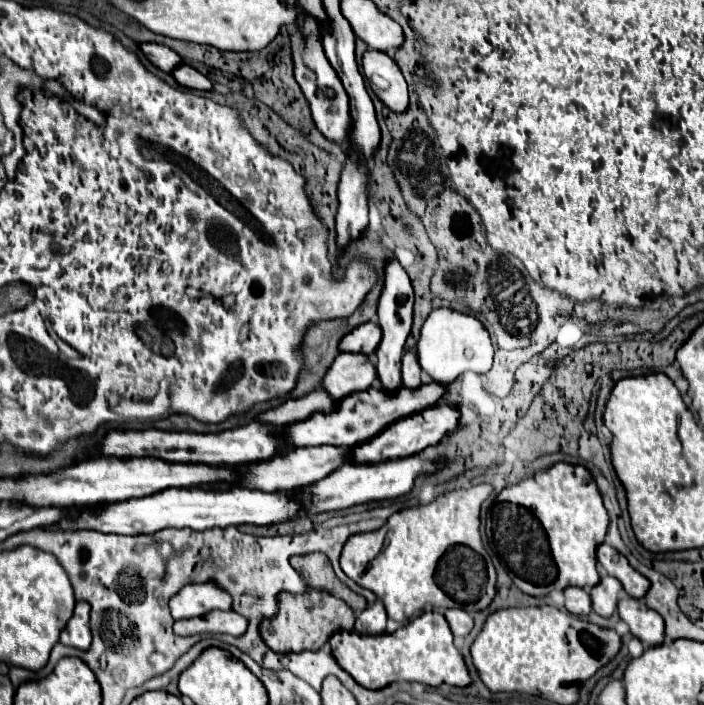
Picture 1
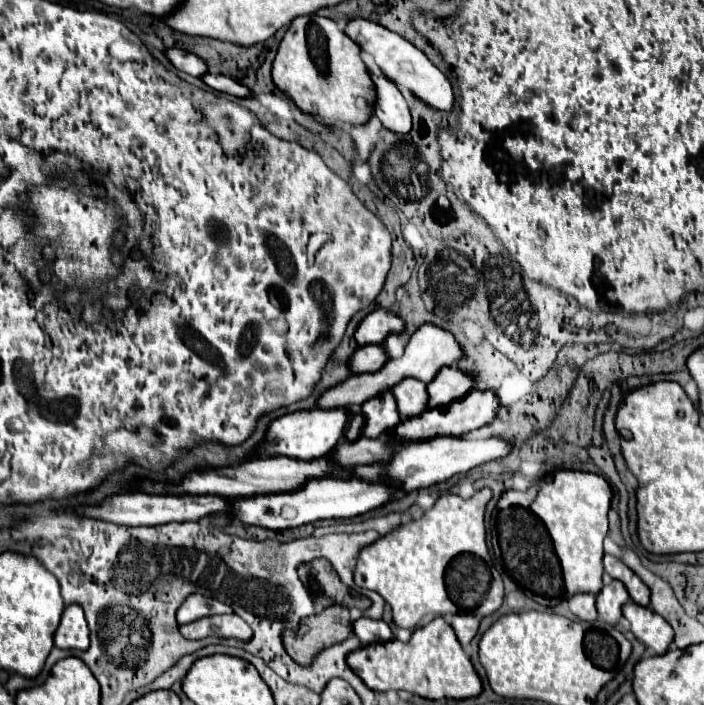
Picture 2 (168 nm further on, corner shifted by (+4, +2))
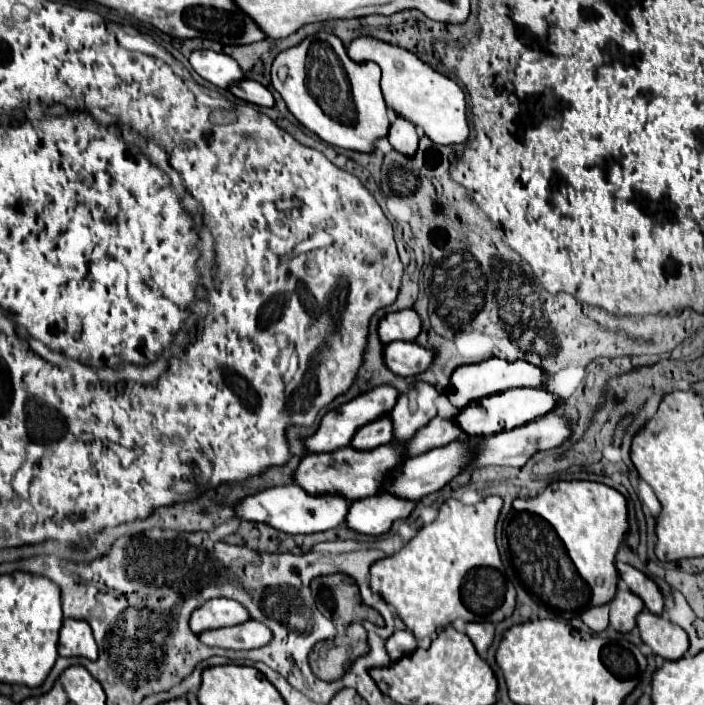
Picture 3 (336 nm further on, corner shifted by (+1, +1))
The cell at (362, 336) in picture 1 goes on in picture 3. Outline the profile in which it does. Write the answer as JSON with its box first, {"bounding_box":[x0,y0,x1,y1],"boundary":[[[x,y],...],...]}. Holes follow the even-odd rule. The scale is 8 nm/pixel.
{"bounding_box":[379,309,421,345],"boundary":[[[413,309],[389,313],[379,323],[379,335],[385,345],[393,341],[415,341],[419,333],[421,333],[421,319]]]}

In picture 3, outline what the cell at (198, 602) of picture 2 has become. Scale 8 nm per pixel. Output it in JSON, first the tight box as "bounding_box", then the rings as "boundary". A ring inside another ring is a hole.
{"bounding_box":[191,599,249,635],"boundary":[[[211,599],[203,607],[195,609],[191,615],[191,631],[195,635],[209,631],[209,629],[221,629],[221,627],[233,627],[249,621],[249,611],[233,601],[233,599]]]}

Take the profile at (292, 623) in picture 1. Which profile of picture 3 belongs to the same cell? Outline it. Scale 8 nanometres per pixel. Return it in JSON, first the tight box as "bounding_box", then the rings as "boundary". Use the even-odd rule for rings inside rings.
{"bounding_box":[309,623,367,681],"boundary":[[[353,623],[347,627],[345,635],[339,635],[329,643],[319,643],[309,657],[309,665],[319,679],[337,681],[359,657],[367,655],[367,651],[367,631],[361,623]]]}

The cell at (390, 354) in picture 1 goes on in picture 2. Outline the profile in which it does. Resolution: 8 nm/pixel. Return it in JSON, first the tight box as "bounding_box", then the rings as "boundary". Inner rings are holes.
{"bounding_box":[362,390,400,438],"boundary":[[[384,390],[378,396],[366,400],[362,404],[362,412],[366,414],[366,430],[362,430],[362,436],[368,436],[368,438],[386,434],[394,430],[394,426],[400,422],[396,398],[390,390]]]}

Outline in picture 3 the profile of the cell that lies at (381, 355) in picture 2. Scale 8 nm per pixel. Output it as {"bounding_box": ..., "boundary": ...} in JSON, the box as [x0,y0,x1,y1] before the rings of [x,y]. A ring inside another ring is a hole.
{"bounding_box":[385,343,437,377],"boundary":[[[389,343],[385,349],[385,363],[387,367],[401,377],[411,377],[427,371],[435,361],[437,351],[429,347],[421,347],[417,343]]]}

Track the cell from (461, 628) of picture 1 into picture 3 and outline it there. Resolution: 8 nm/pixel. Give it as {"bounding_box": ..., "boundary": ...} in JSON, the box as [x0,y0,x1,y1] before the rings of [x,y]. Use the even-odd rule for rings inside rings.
{"bounding_box":[467,623,495,659],"boundary":[[[467,623],[467,635],[473,641],[477,653],[485,659],[495,637],[495,625],[491,623]]]}

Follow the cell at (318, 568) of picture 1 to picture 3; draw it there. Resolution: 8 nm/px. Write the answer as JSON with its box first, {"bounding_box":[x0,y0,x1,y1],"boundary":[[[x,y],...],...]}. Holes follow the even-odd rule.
{"bounding_box":[311,575,385,631],"boundary":[[[325,575],[325,577],[317,577],[311,583],[313,589],[313,597],[317,601],[317,609],[331,621],[335,623],[335,627],[341,631],[345,631],[345,627],[349,627],[351,623],[363,623],[363,621],[373,621],[375,625],[385,625],[383,617],[367,607],[361,601],[359,587],[355,585],[355,581],[347,575]]]}

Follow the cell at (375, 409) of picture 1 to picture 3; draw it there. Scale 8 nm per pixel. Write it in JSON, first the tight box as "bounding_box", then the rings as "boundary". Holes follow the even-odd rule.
{"bounding_box":[447,357,545,409],"boundary":[[[491,357],[491,359],[475,363],[475,365],[457,367],[451,375],[451,383],[447,387],[447,397],[455,407],[463,409],[471,401],[477,401],[477,399],[483,399],[483,397],[489,397],[489,395],[495,395],[495,393],[501,393],[501,391],[507,391],[513,387],[541,387],[543,381],[545,381],[545,371],[541,367],[535,367],[523,359],[509,363],[505,359]]]}

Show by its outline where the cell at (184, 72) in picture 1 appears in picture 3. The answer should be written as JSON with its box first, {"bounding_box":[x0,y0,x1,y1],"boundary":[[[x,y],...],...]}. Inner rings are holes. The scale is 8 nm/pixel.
{"bounding_box":[231,79,275,107],"boundary":[[[245,79],[245,83],[237,83],[237,87],[233,87],[231,93],[243,101],[253,103],[253,105],[261,105],[261,107],[273,107],[275,105],[273,95],[257,81]]]}

